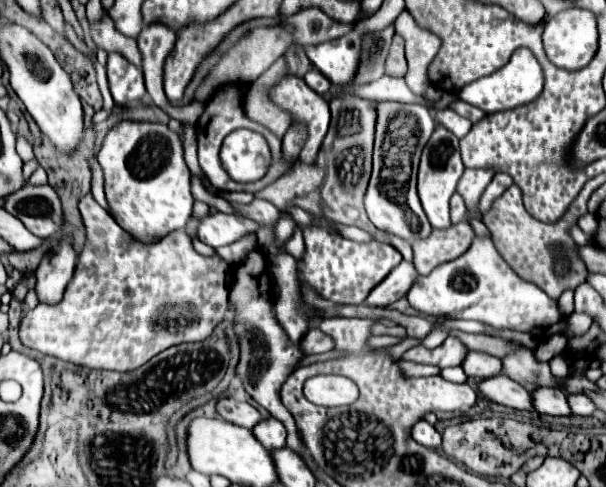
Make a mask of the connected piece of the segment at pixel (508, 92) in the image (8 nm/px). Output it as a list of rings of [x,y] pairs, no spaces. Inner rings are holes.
[[[522,47],[514,51],[510,61],[502,69],[464,86],[458,96],[474,107],[482,109],[484,113],[496,113],[496,111],[514,109],[518,105],[534,101],[542,91],[542,83],[544,83],[544,77],[542,77],[540,64],[530,50]]]

